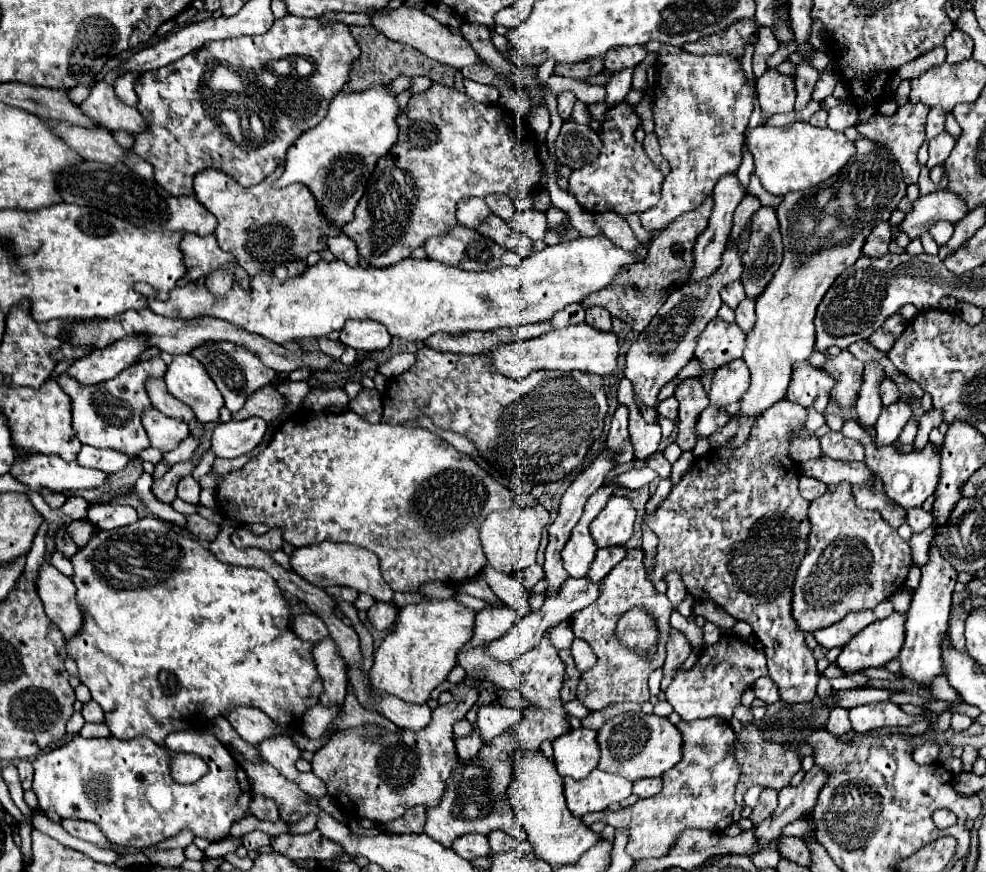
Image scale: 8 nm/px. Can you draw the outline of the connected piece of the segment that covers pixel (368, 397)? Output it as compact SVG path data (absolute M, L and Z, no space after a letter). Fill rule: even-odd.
M362 390L350 404L348 408L352 412L356 412L358 416L362 416L364 420L368 420L370 424L378 424L380 420L380 412L382 412L382 400L380 394L376 390Z

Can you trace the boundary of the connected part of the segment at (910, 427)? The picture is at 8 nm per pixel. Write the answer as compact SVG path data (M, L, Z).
M910 420L910 422L904 426L902 436L898 438L898 452L902 452L902 448L904 448L904 446L908 446L910 442L914 442L916 432L918 432L918 424L916 424L914 420Z

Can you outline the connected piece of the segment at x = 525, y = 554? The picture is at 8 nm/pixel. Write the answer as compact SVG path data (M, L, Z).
M536 504L532 508L508 508L488 514L488 518L480 526L480 542L488 564L504 574L514 574L532 566L536 562L542 530L544 526L548 526L548 522L550 512L542 504Z

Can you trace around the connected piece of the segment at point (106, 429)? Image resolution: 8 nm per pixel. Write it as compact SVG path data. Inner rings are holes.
M154 356L150 360L136 362L124 372L120 372L116 378L94 386L84 386L78 380L70 378L66 372L58 374L54 380L72 398L72 428L82 444L94 448L116 448L136 458L138 452L150 446L148 434L142 426L142 414L152 406L146 392L146 382L152 378L162 378L164 374L166 374L164 360L160 356Z

